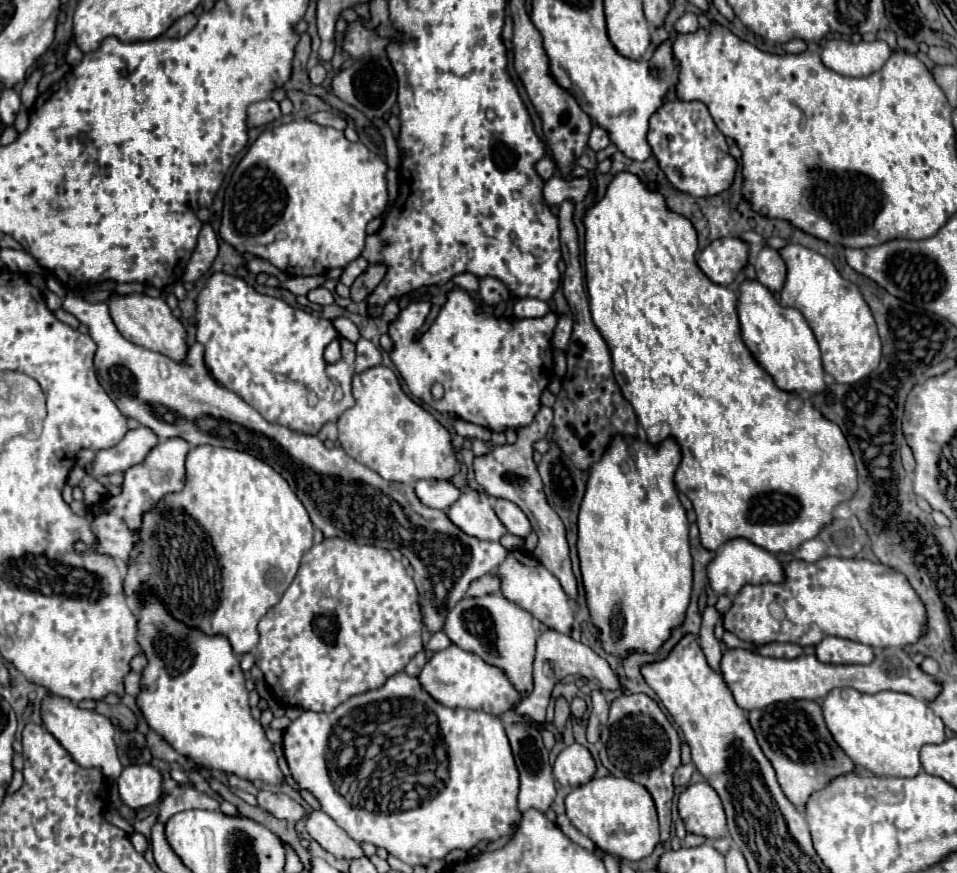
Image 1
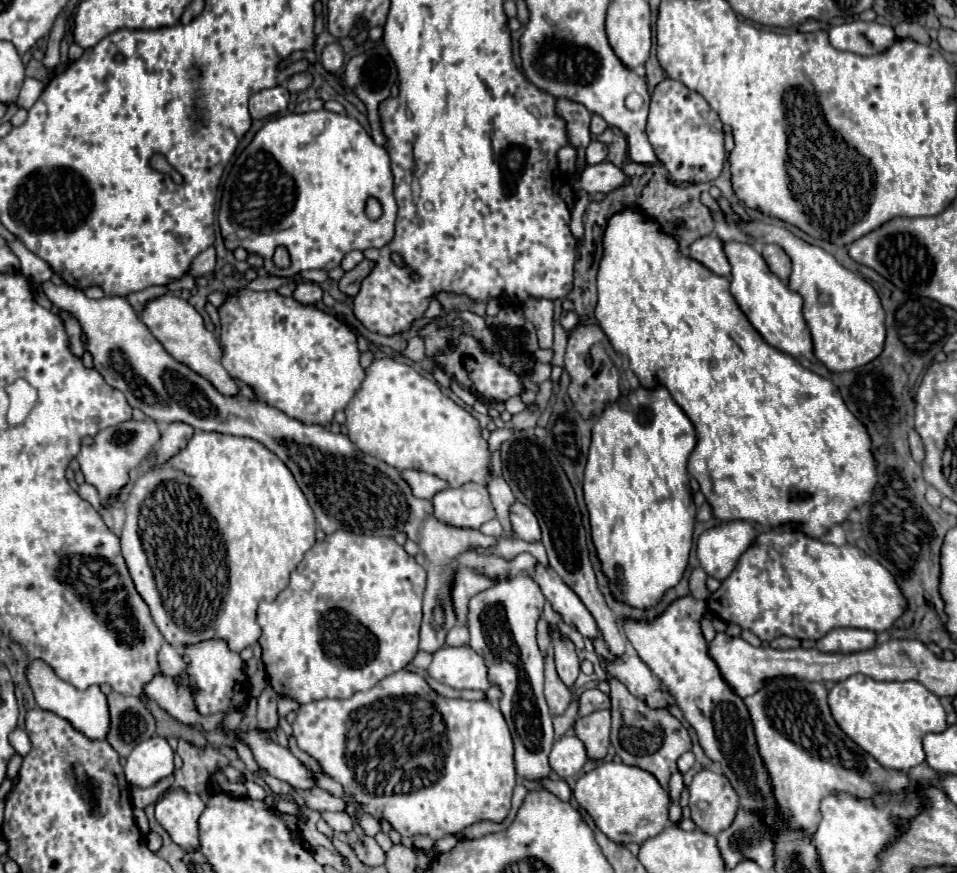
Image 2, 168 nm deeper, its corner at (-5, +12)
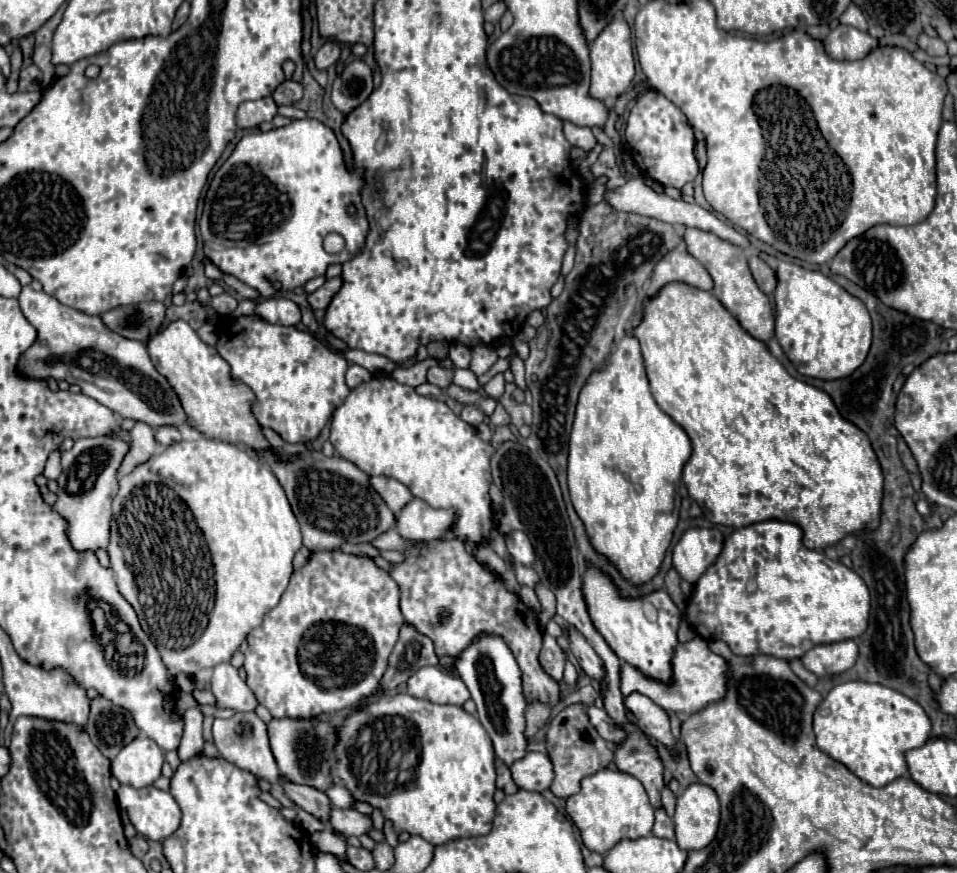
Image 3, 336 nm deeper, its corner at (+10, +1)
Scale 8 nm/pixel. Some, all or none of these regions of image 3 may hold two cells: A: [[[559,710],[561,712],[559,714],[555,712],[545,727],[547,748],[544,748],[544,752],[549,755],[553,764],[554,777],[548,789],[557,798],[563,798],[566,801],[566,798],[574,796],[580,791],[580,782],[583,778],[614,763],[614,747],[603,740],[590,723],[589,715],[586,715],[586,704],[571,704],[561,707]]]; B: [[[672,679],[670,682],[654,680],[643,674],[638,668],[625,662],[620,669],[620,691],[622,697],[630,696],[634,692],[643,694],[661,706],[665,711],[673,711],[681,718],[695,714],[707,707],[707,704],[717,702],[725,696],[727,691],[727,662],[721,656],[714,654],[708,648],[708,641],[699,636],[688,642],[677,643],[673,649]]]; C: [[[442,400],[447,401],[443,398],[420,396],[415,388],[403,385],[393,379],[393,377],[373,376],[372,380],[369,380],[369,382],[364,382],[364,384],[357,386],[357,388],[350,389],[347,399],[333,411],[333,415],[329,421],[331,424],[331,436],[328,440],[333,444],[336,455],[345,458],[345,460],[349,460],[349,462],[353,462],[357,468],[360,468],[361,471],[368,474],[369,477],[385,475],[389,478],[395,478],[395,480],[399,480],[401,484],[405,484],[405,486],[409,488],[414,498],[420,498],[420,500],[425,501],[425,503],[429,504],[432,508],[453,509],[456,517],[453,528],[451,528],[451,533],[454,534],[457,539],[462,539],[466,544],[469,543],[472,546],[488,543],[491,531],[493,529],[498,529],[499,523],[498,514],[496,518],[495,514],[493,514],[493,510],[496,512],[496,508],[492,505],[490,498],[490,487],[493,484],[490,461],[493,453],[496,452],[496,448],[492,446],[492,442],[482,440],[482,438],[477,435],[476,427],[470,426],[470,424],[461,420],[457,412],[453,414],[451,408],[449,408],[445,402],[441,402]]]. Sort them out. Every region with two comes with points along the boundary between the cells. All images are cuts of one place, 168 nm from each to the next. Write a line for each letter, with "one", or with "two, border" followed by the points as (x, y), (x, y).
A: one
B: one
C: one

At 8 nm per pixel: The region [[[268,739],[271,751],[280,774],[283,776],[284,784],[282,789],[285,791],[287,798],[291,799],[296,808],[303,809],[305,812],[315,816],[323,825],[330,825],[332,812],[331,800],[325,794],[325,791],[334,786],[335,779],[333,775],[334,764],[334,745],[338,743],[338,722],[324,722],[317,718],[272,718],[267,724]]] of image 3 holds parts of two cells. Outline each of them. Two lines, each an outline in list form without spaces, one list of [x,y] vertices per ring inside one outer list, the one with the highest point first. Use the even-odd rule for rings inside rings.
[[[272,718],[267,724],[268,739],[271,751],[280,774],[284,781],[293,782],[293,784],[300,784],[311,786],[320,792],[325,792],[331,786],[334,786],[335,779],[333,775],[334,764],[336,759],[334,756],[334,745],[338,743],[338,722],[324,722],[317,718]]]
[[[287,781],[282,784],[282,789],[285,791],[287,798],[294,802],[296,808],[309,812],[323,825],[330,825],[332,805],[325,792],[320,792],[311,788],[311,786],[293,784],[293,782]]]

